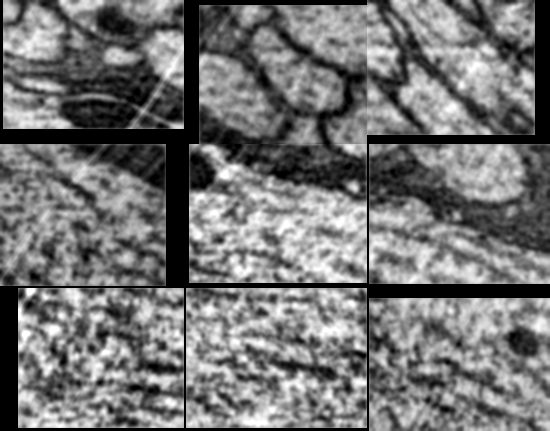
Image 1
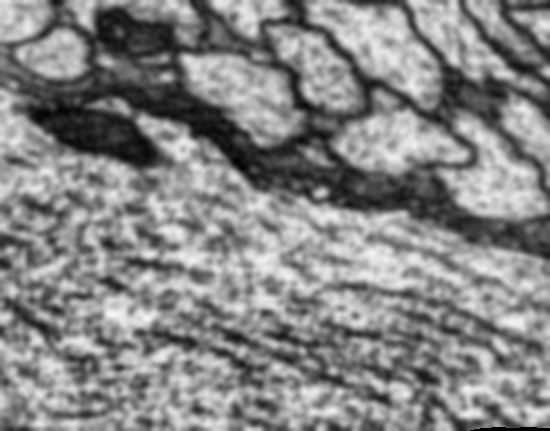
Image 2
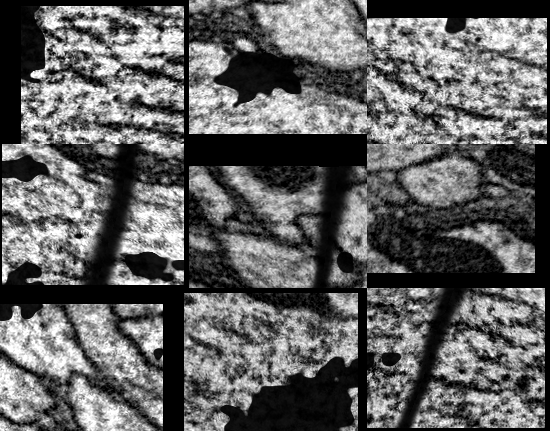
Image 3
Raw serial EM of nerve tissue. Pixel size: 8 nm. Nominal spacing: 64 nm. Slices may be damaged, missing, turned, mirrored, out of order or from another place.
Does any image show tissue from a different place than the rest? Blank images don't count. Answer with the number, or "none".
none

